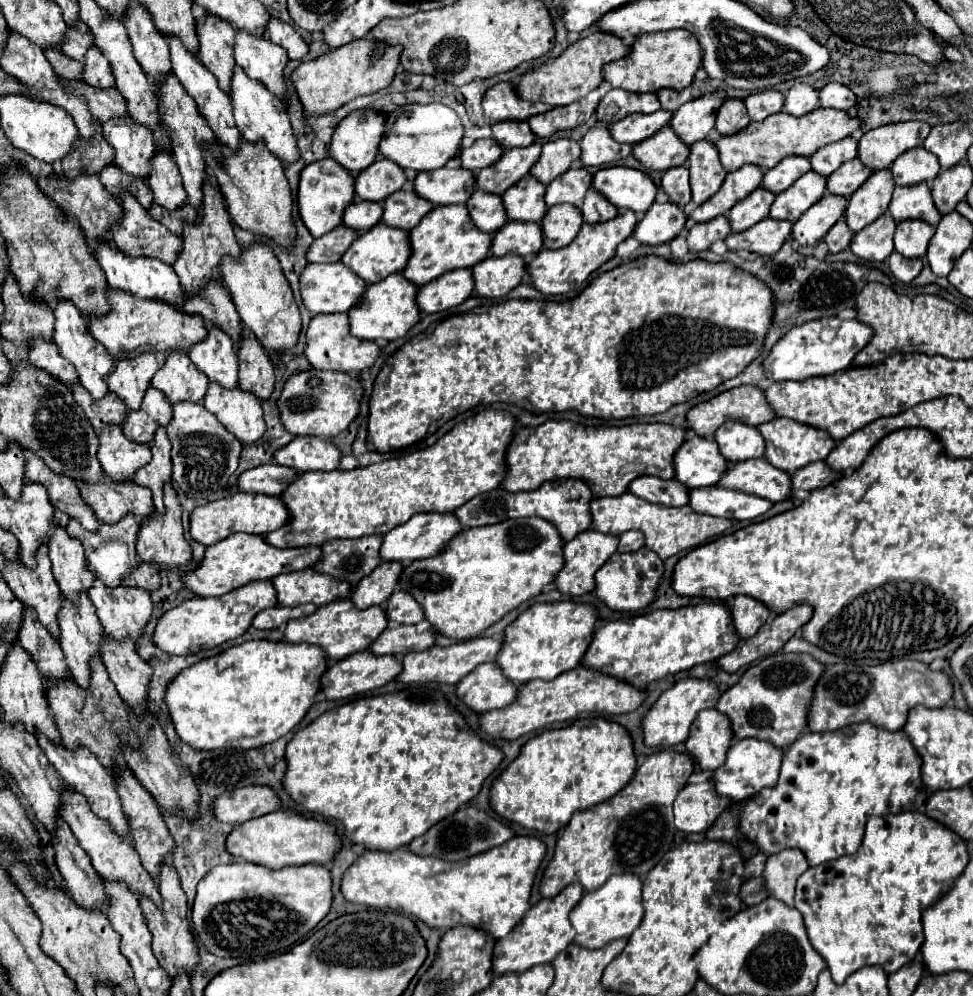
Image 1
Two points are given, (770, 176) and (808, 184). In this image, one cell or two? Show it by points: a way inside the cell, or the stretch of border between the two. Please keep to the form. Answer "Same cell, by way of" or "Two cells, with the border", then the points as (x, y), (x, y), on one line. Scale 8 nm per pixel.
Two cells, with the border (777, 195), (788, 191), (796, 183), (796, 180), (812, 171)

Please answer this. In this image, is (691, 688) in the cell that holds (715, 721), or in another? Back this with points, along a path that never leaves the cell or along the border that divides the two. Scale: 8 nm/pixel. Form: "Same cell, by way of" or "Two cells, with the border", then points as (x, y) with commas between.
Two cells, with the border (685, 743), (686, 740), (689, 738), (690, 728), (692, 727), (692, 724), (696, 721), (697, 715), (702, 710), (705, 709), (716, 709)

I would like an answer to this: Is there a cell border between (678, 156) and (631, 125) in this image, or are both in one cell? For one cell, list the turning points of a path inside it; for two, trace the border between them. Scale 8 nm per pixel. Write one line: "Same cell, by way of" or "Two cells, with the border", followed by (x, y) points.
Two cells, with the border (633, 145), (643, 143), (644, 140), (651, 139), (651, 137), (657, 135), (657, 133), (662, 128), (671, 125)

